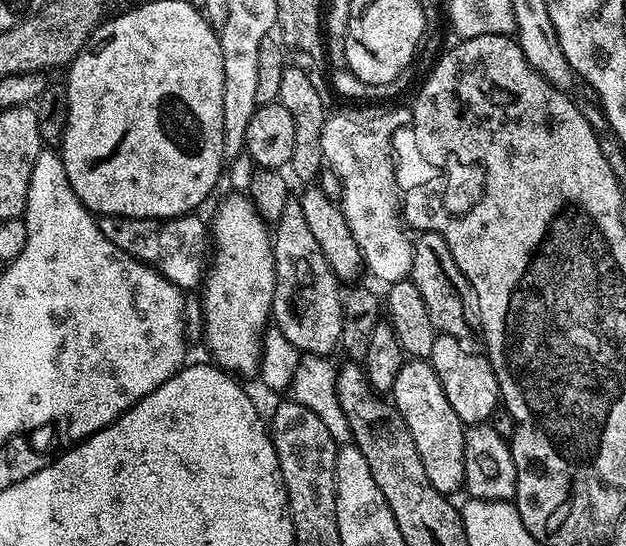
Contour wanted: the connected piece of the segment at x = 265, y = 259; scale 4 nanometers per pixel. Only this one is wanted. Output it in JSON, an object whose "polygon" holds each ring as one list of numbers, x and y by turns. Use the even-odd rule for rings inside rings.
{"polygon":[[240,192,229,195,217,208,216,219,210,222,214,253,202,279,204,338,212,353,211,361,221,370,233,376,255,375,264,353,264,337,270,326,276,288,273,235,251,198]]}

